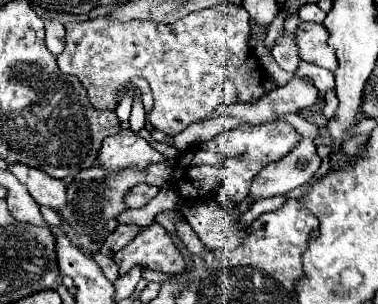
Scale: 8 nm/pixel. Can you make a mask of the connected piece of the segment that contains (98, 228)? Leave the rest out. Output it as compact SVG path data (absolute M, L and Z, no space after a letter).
M162 161L162 163L150 163L144 171L136 169L136 167L126 167L120 171L110 171L100 167L98 163L92 165L90 169L80 171L80 175L76 175L70 185L68 185L68 201L66 205L58 211L58 215L62 217L60 229L66 233L66 237L72 241L72 245L76 245L80 251L84 251L84 255L94 255L106 241L106 237L118 227L118 215L122 211L126 211L128 207L124 205L124 195L138 183L146 183L149 185L162 187L170 183L174 175L174 163L172 161Z

